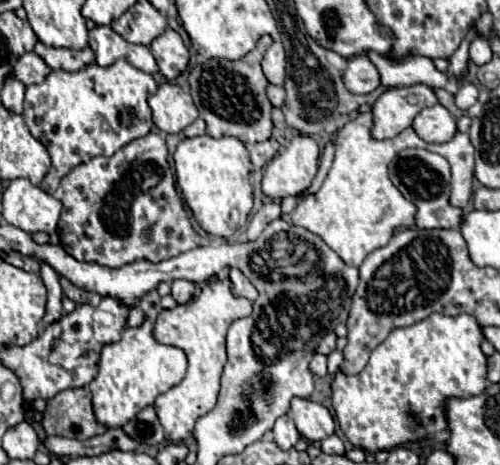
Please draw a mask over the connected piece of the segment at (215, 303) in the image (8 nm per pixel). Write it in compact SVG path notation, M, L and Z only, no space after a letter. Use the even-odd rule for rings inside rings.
M209 280L201 292L191 300L191 304L179 304L171 310L161 310L155 326L153 336L161 344L171 344L181 348L187 354L189 368L183 382L169 392L161 394L153 408L165 428L167 442L177 444L179 440L187 440L193 436L195 420L207 414L219 394L219 376L225 366L225 334L233 320L245 318L251 314L251 302L245 298L237 298L231 294L229 280Z

